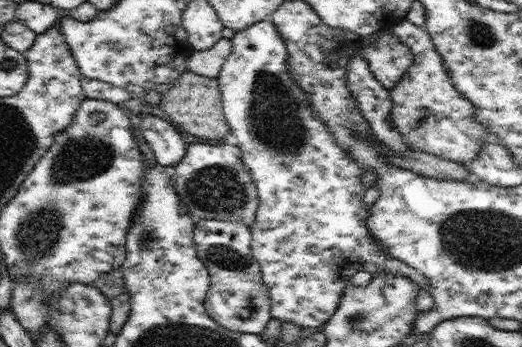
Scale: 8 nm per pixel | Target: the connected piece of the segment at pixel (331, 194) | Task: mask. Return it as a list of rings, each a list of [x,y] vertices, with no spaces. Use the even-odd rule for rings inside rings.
[[[271,18],[236,31],[231,41],[232,55],[219,73],[218,86],[230,132],[236,137],[241,159],[257,186],[259,205],[251,228],[250,246],[269,291],[272,317],[280,322],[297,323],[302,330],[324,326],[337,310],[341,295],[357,271],[371,275],[405,275],[420,289],[430,292],[431,282],[425,275],[392,259],[387,255],[387,249],[383,251],[383,247],[371,237],[371,231],[367,229],[371,207],[363,203],[366,190],[361,183],[365,169],[351,159],[339,143],[335,143],[333,133],[289,73],[286,43]]]

